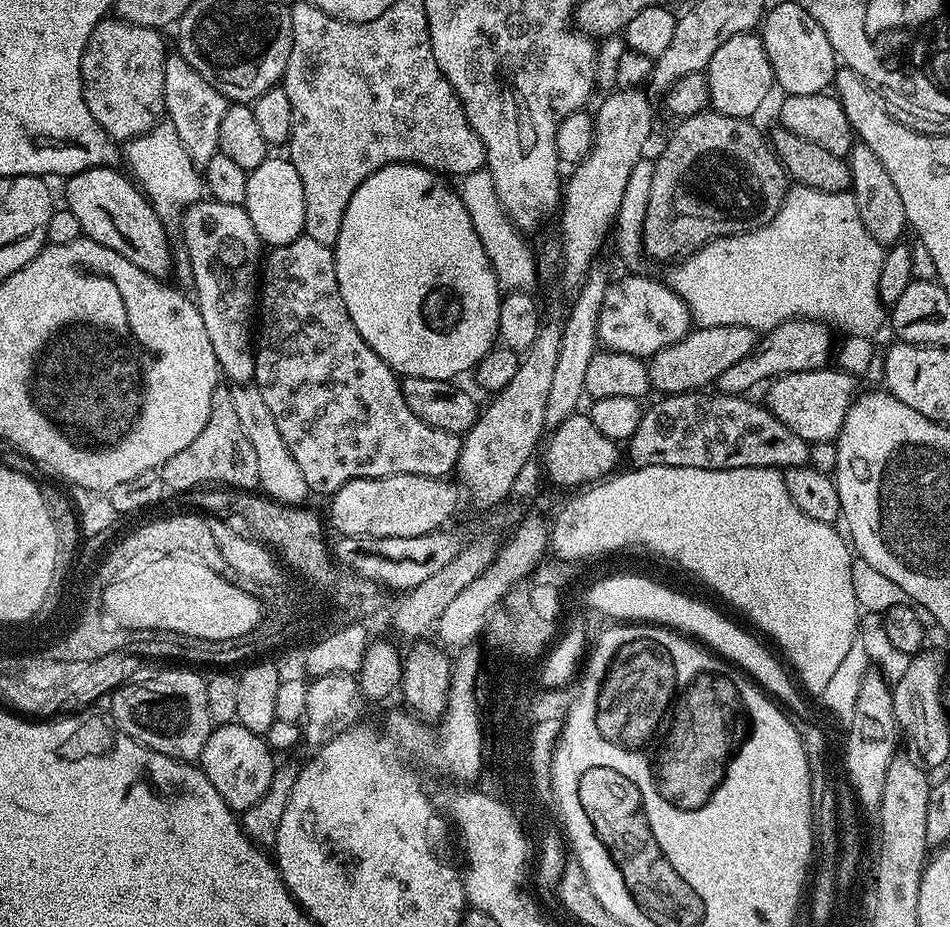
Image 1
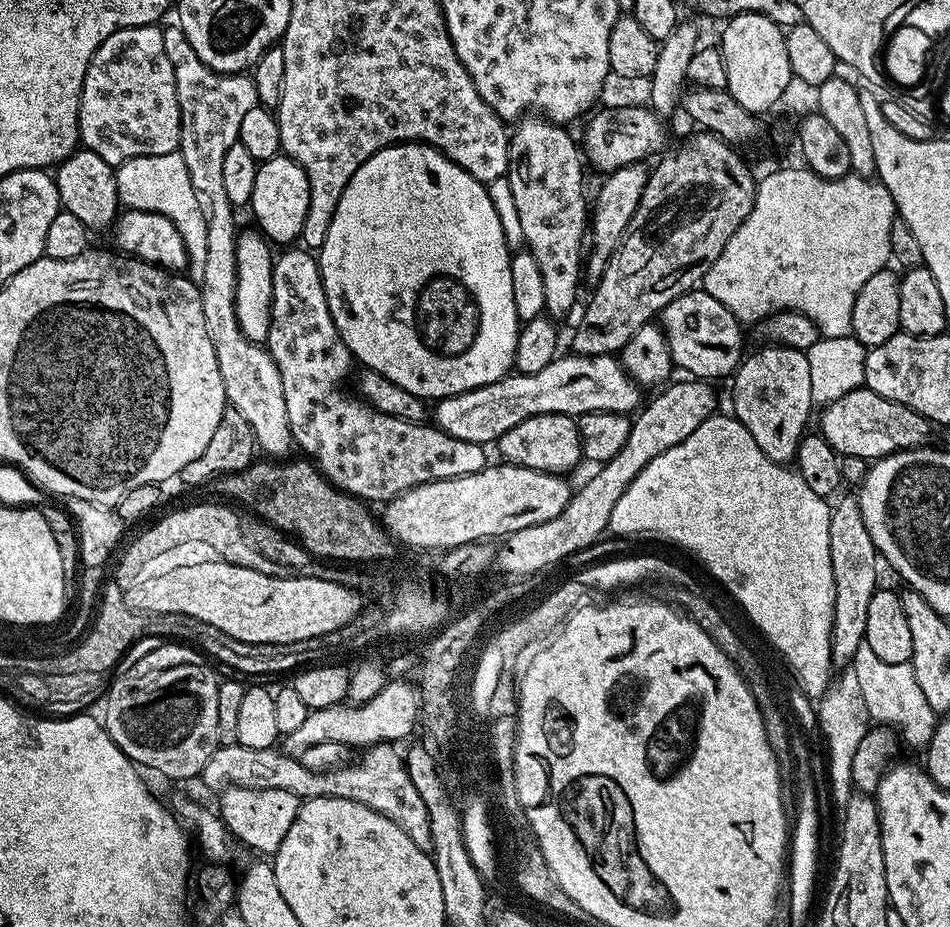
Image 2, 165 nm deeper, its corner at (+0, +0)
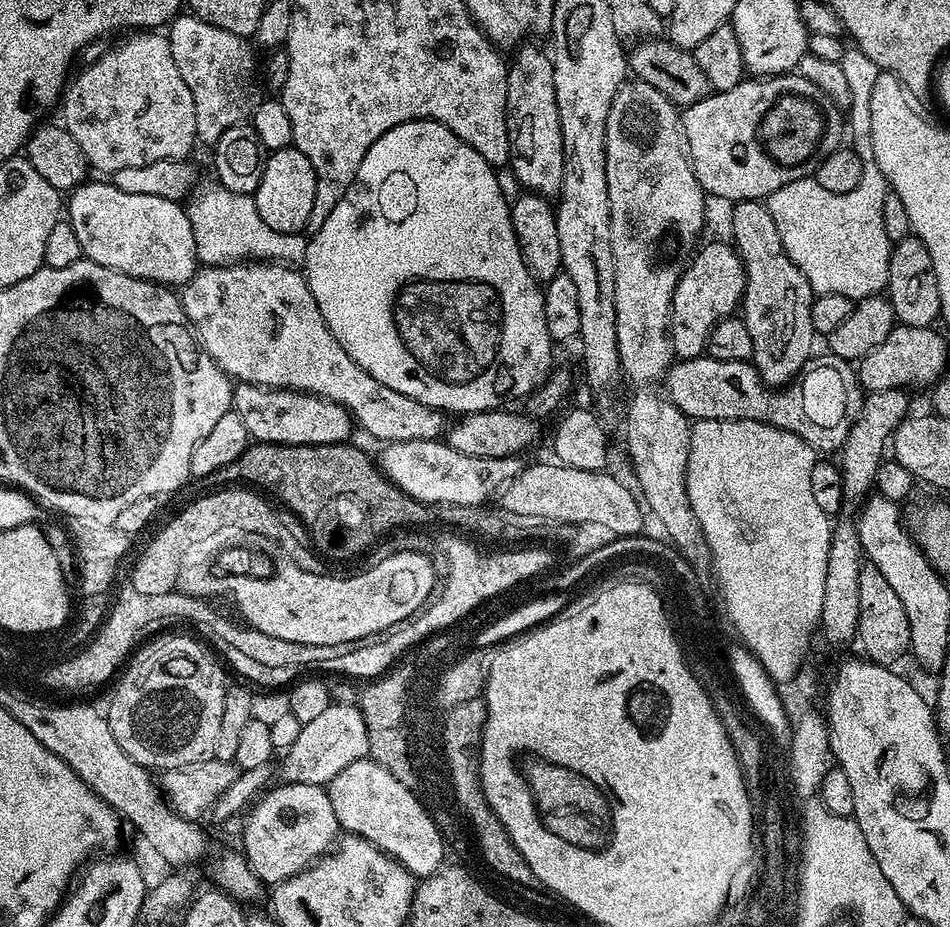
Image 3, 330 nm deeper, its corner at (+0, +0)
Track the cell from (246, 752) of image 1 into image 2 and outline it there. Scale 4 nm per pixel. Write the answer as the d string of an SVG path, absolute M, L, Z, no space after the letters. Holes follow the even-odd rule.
M229 786L219 793L220 808L218 815L228 827L229 833L237 841L241 840L256 854L274 854L278 846L282 846L282 838L286 838L286 830L290 830L290 822L298 814L301 797L290 794L286 790L262 790L261 788L238 788Z

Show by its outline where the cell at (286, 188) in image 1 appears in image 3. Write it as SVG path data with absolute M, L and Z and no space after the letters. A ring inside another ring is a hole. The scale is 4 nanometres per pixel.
M294 146L271 153L265 159L262 182L254 193L262 222L279 232L303 233L308 227L310 210L314 210L315 189L314 166L310 166L310 158L306 158L306 154L302 154Z

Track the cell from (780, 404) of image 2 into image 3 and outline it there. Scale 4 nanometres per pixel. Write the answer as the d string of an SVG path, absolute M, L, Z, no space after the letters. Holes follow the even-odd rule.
M741 200L732 212L731 243L744 261L742 319L750 330L751 363L769 386L793 383L813 359L812 301L810 282L786 254L780 227L764 200Z

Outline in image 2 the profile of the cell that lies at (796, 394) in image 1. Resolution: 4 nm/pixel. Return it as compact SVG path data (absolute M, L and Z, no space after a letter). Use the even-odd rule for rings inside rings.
M859 387L842 394L836 401L823 405L818 432L841 457L853 455L867 462L901 452L907 448L923 448L929 443L933 425L922 414L874 394L874 390Z

